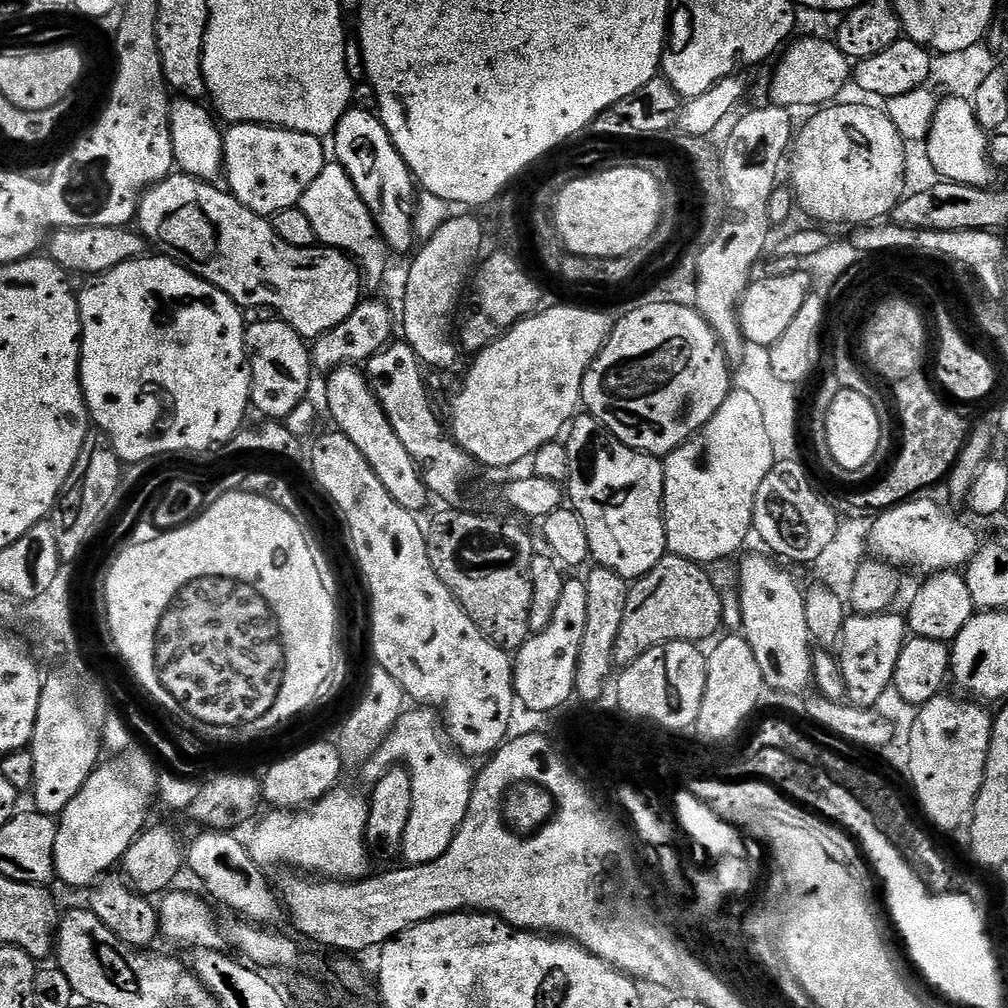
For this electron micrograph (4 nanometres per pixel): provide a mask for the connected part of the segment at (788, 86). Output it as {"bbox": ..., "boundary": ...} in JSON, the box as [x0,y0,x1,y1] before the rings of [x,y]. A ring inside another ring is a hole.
{"bbox":[770,36,854,110],"boundary":[[[808,36],[805,40],[793,39],[783,49],[783,56],[784,61],[777,66],[776,73],[772,76],[770,96],[771,103],[780,108],[816,110],[821,106],[831,105],[839,97],[836,95],[850,84],[850,77],[854,72],[848,57],[842,54],[840,47],[831,39],[819,40],[816,36]]]}

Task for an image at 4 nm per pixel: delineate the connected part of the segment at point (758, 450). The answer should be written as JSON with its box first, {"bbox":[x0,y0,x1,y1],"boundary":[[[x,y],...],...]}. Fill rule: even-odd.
{"bbox":[662,388,776,566],"boundary":[[[734,388],[703,431],[662,463],[668,552],[701,566],[734,555],[753,531],[754,500],[776,463],[754,394]]]}

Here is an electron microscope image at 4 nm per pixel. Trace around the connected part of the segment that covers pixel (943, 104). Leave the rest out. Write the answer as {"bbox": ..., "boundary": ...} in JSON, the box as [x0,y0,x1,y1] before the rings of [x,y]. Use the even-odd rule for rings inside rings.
{"bbox":[926,94,994,188],"boundary":[[[960,94],[950,96],[949,100],[941,99],[936,106],[934,122],[926,141],[930,162],[934,162],[934,170],[938,170],[941,181],[987,188],[993,183],[994,173],[992,159],[988,156],[989,133],[978,122],[971,99]]]}

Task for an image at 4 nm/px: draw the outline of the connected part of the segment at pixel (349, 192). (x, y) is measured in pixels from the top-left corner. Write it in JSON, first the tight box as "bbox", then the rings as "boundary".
{"bbox":[299,162,390,285],"boundary":[[[337,162],[325,163],[322,174],[310,182],[310,190],[302,194],[299,205],[314,225],[317,241],[325,248],[336,248],[339,252],[346,252],[356,261],[365,285],[382,285],[383,275],[390,265],[390,249],[380,234],[366,202],[355,189],[350,174]]]}

